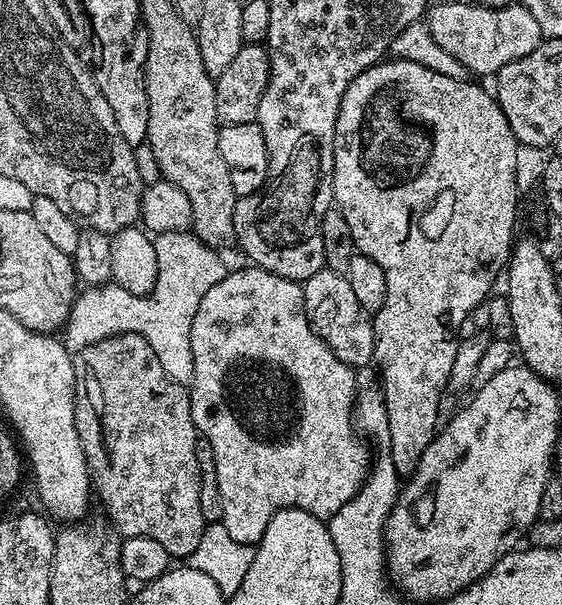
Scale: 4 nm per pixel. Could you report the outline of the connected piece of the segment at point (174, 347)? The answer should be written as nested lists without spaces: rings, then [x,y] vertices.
[[[189,230],[160,231],[153,236],[156,249],[156,285],[149,295],[133,295],[128,289],[118,286],[111,281],[105,285],[90,285],[77,292],[74,304],[70,306],[70,317],[67,320],[64,332],[64,342],[67,351],[81,352],[89,343],[107,339],[113,335],[142,335],[148,345],[152,345],[152,353],[160,357],[160,365],[164,365],[164,373],[168,373],[177,383],[186,385],[194,378],[194,358],[192,357],[192,321],[196,317],[196,309],[200,309],[200,301],[204,301],[204,293],[212,289],[228,274],[228,266],[221,259],[215,248],[207,243],[201,243],[197,235]]]

